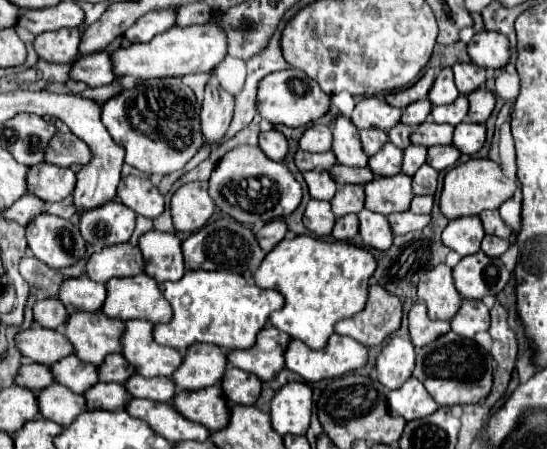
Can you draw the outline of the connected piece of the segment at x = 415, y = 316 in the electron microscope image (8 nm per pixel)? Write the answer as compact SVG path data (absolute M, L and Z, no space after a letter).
M415 302L409 312L409 334L413 346L421 348L429 342L435 342L435 338L447 334L451 330L449 322L443 320L431 320L427 316L427 306L423 302Z

